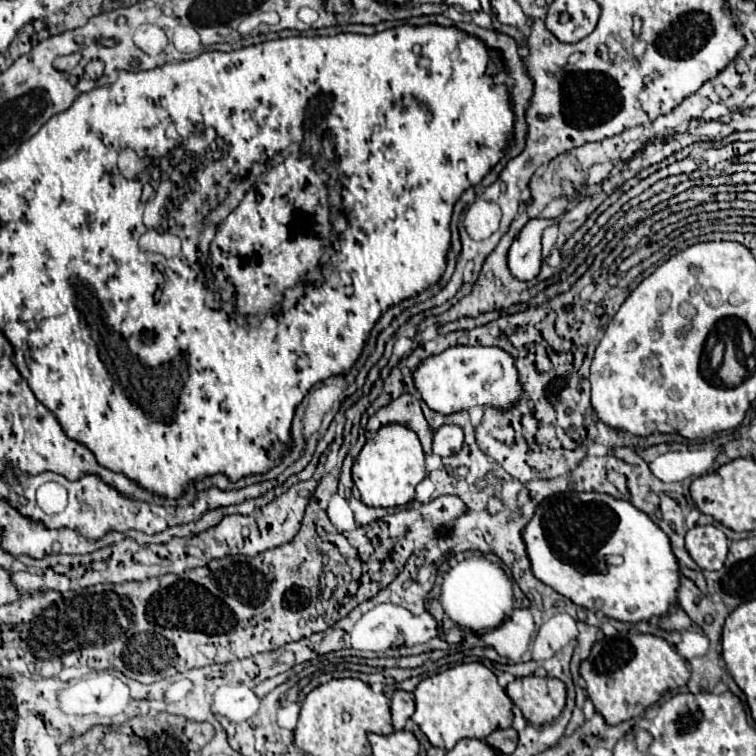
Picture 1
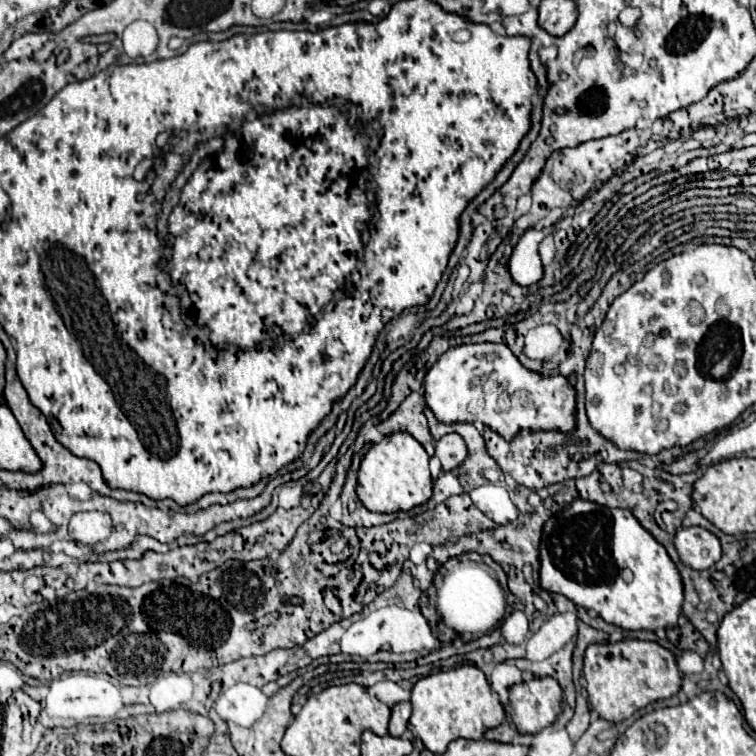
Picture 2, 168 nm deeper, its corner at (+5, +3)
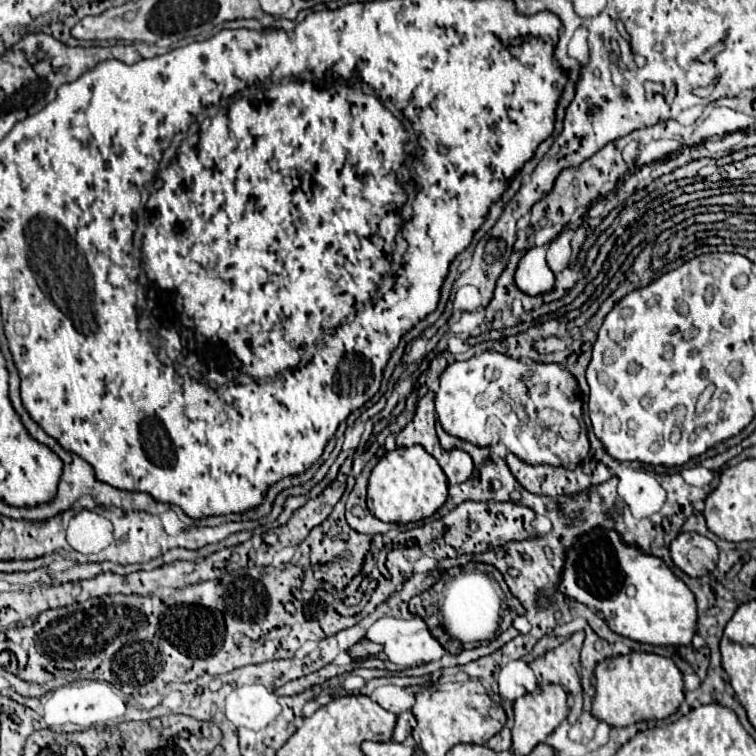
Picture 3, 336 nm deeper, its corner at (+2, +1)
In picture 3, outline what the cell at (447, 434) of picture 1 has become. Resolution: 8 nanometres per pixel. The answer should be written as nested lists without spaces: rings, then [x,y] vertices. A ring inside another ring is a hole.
[[[450,449],[448,455],[450,455],[450,461],[444,467],[444,473],[446,473],[448,481],[452,485],[454,483],[464,483],[472,475],[472,469],[474,469],[472,467],[472,457],[462,449]]]

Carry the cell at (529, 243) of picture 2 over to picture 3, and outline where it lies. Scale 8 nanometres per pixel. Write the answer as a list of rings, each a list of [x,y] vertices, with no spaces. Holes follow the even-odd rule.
[[[546,245],[524,253],[516,269],[516,285],[528,295],[540,295],[554,287],[554,273],[546,265]]]

